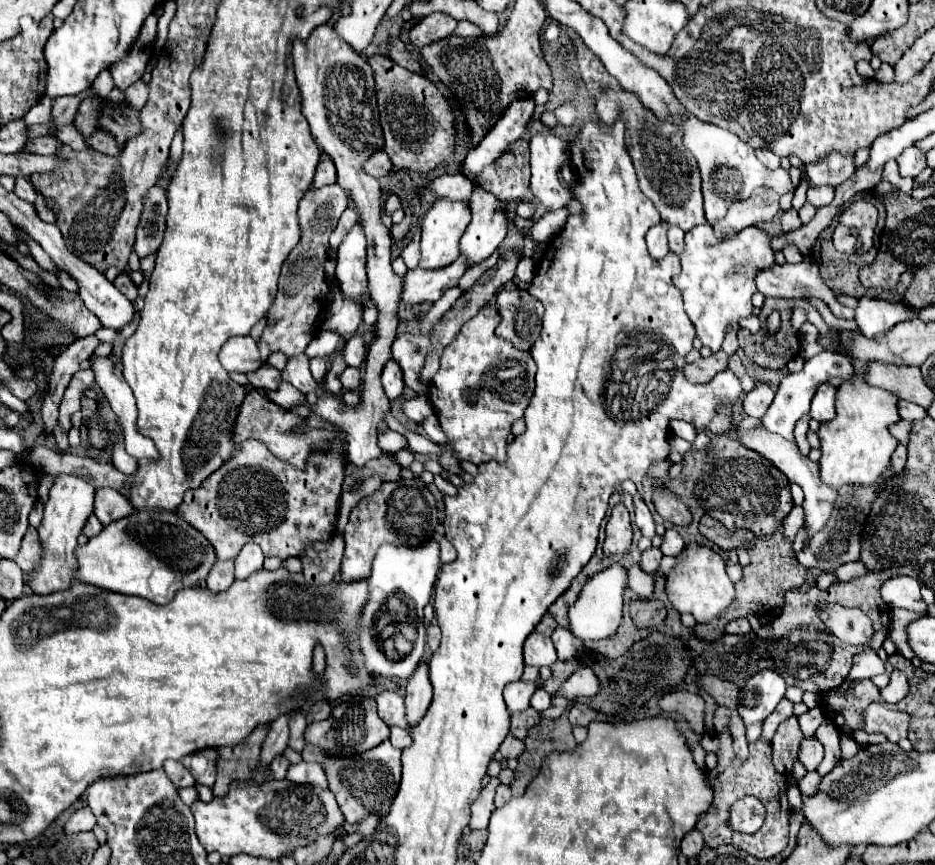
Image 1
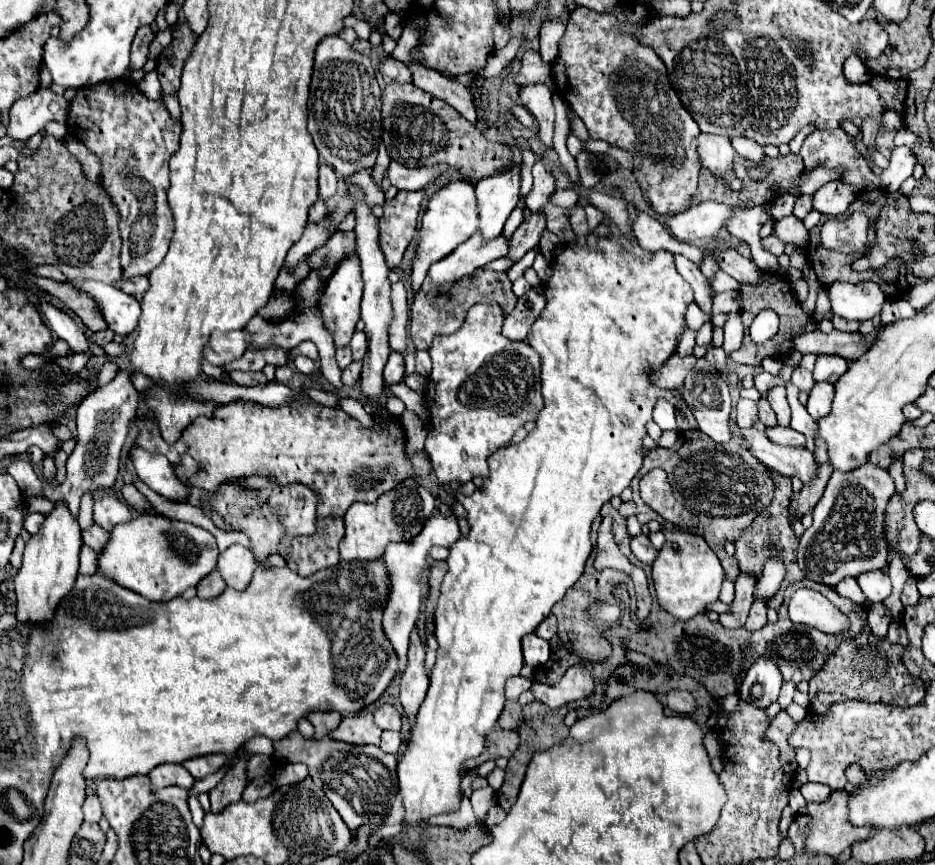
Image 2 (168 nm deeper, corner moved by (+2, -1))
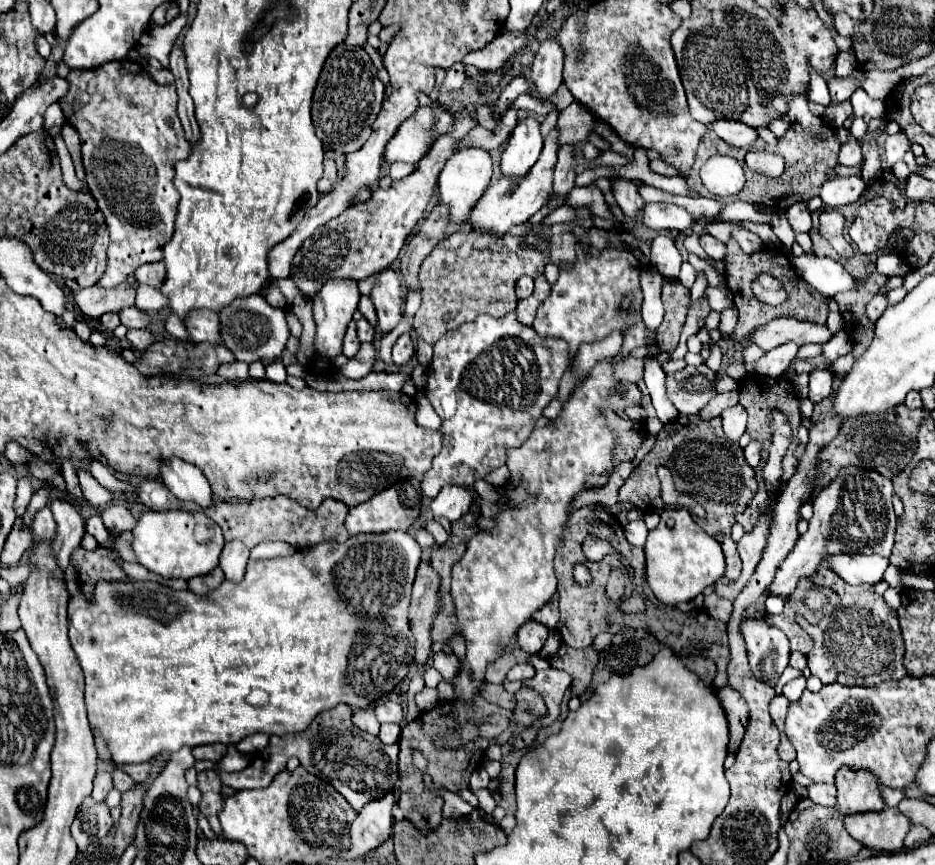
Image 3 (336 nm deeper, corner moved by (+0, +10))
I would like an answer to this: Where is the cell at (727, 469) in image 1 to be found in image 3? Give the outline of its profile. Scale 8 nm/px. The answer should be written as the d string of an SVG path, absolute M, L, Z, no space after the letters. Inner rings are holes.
M680 415L676 421L668 423L662 427L662 431L656 437L656 445L652 451L642 459L634 475L620 487L620 501L630 501L644 513L652 513L646 509L646 487L652 485L652 475L656 473L656 467L664 465L670 469L674 483L680 491L694 495L698 503L706 509L706 517L700 523L702 529L706 529L708 535L712 535L720 547L724 557L726 557L726 577L728 579L738 579L741 574L742 562L737 551L737 544L730 537L730 529L734 525L734 515L744 507L748 507L750 499L754 497L756 491L756 479L754 479L754 469L746 465L744 453L738 447L738 443L730 443L722 435L722 423L720 417L714 417L710 421L702 421L698 417L688 417ZM706 465L706 467L702 467ZM742 471L742 473L738 473ZM740 481L742 487L746 487L746 493L740 493ZM726 487L732 489L736 495L736 505L726 505L724 503L724 491Z

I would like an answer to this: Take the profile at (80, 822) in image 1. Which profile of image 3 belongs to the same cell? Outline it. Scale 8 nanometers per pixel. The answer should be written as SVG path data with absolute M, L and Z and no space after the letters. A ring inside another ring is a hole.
M104 771L96 773L96 779L94 779L94 791L92 791L92 797L94 797L96 801L104 801L110 789L112 789L112 775L110 775L110 773L104 773Z

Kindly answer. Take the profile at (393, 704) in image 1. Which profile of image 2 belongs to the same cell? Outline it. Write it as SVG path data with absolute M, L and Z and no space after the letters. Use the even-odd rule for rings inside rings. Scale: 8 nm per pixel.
M392 704L378 706L374 710L374 720L376 720L376 724L382 730L396 730L396 732L400 732L400 728L402 728L402 716Z

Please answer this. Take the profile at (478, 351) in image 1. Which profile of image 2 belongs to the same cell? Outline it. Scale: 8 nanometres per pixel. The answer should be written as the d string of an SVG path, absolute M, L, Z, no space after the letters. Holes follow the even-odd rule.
M496 303L476 304L468 310L468 316L460 330L450 336L436 336L430 346L432 372L428 376L426 406L430 410L426 452L436 470L440 484L454 480L468 482L474 476L488 476L488 456L506 446L514 432L522 426L520 414L536 414L542 410L540 394L540 356L524 342L512 342L502 336L505 316Z

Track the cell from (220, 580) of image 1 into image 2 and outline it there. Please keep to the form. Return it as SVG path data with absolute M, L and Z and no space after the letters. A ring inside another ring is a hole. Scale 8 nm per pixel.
M212 570L212 572L210 572L204 580L200 580L200 584L196 586L200 598L216 598L216 596L220 596L220 594L224 592L224 588L226 588L226 582L222 580L222 576L220 576L218 570Z

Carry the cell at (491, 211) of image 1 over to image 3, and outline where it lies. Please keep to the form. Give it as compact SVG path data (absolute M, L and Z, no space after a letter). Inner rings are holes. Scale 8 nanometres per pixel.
M534 117L520 119L520 123L510 133L506 151L502 155L500 171L506 177L512 177L514 183L530 171L530 167L538 161L538 155L542 151L542 133L540 133L540 121Z

